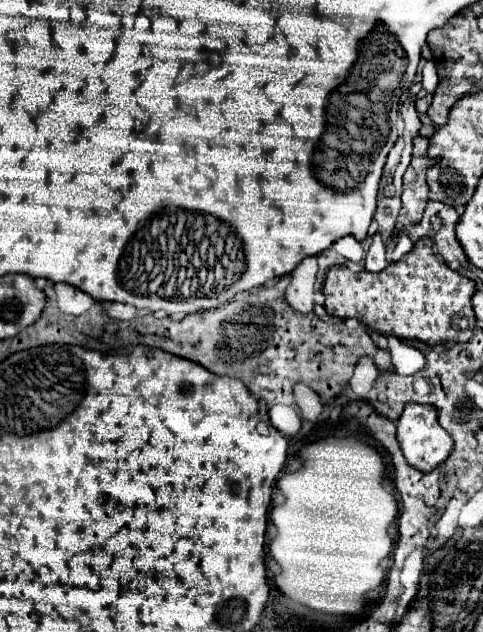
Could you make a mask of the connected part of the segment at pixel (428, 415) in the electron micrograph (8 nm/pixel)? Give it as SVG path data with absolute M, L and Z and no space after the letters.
M406 403L400 419L396 421L398 427L398 443L402 447L402 453L406 457L406 461L422 471L422 473L430 473L432 469L436 469L442 461L446 461L446 457L450 455L454 441L452 437L442 429L442 425L438 423L438 413L432 405L422 405L422 403Z

